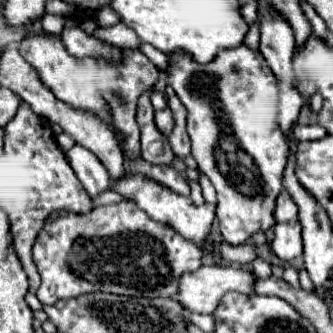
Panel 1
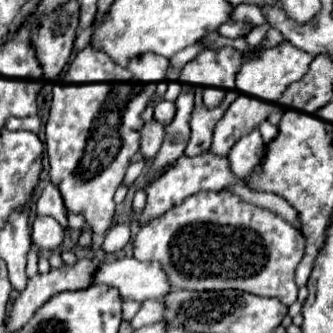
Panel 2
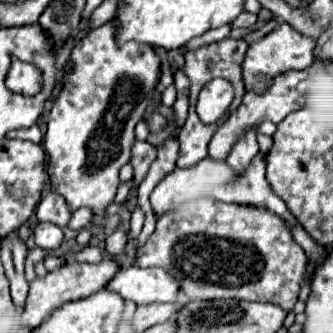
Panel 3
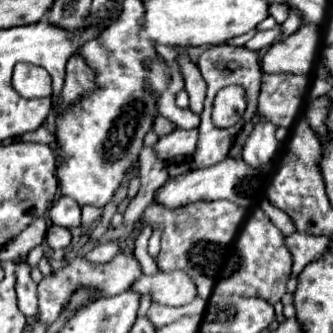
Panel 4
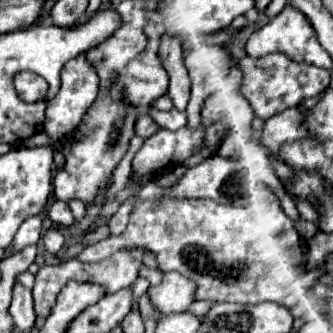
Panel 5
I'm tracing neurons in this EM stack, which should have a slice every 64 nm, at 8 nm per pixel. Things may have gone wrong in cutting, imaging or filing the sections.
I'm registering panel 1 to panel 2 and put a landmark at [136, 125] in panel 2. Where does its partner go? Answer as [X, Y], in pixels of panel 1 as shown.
[197, 135]

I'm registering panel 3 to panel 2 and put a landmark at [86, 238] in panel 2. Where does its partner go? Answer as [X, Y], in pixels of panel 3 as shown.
[85, 245]

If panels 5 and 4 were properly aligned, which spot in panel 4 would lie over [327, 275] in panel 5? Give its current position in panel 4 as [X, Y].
[315, 277]

